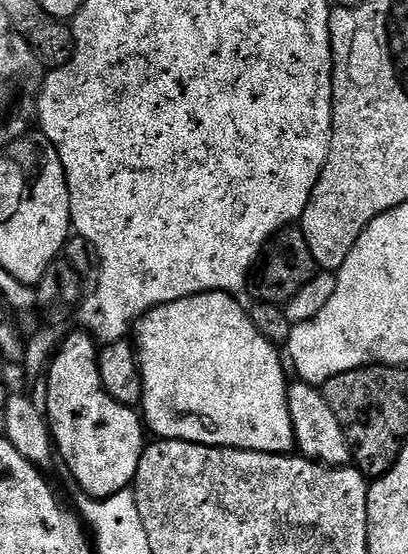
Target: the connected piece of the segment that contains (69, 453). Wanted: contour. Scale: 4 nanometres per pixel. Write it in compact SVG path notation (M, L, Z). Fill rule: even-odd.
M90 334L64 335L63 341L57 346L47 367L49 387L45 390L43 409L49 420L49 429L53 431L56 453L65 461L73 478L82 486L84 493L91 498L115 496L121 490L130 489L133 478L137 475L141 453L147 445L146 427L143 418L134 407L119 404L103 389L103 380L99 380L99 364L97 363L98 343Z

